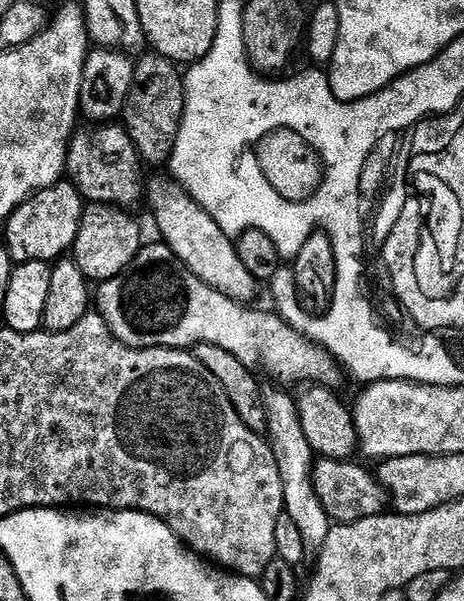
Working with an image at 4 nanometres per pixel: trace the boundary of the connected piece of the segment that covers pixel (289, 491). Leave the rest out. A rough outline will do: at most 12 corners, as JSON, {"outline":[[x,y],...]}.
{"outline":[[263,389],[284,510],[306,547],[330,521],[312,485],[314,453],[294,396]]}

